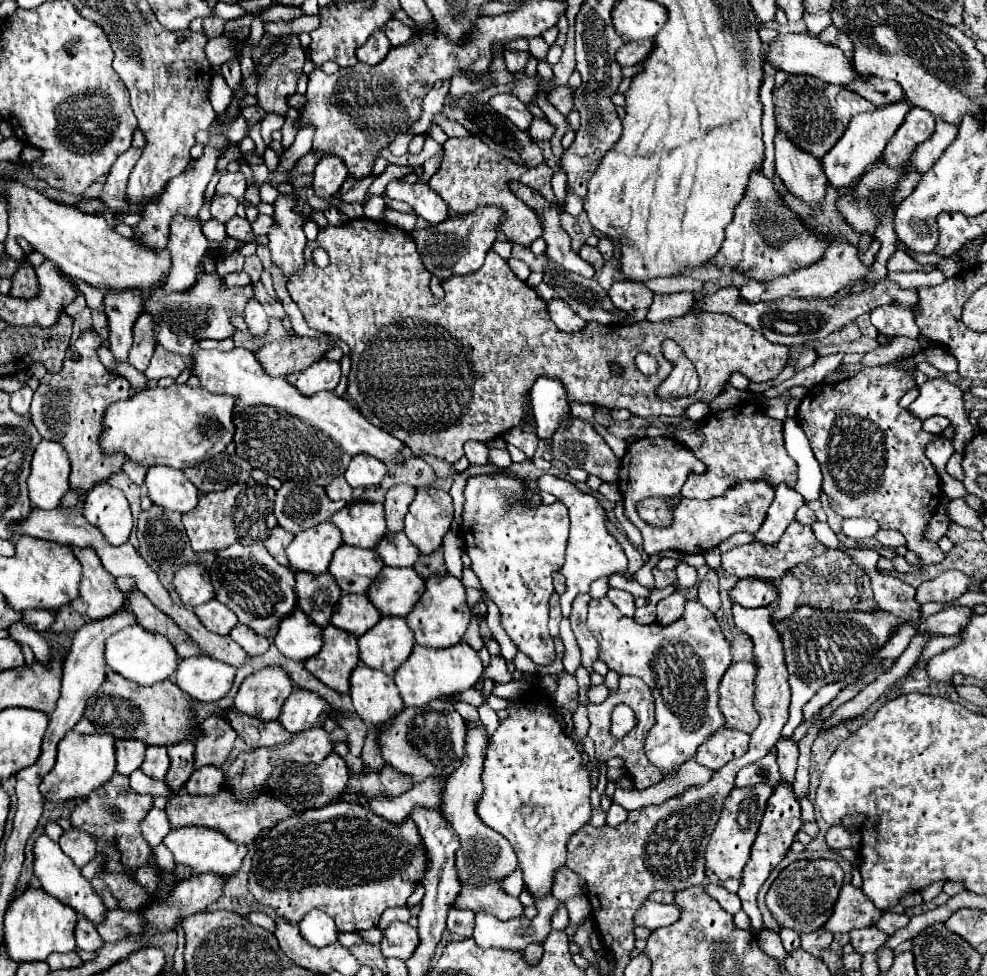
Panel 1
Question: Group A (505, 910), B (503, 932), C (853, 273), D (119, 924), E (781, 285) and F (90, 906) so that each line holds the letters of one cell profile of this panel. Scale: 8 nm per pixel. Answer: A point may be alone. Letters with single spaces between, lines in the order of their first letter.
A
B
C E
D
F

